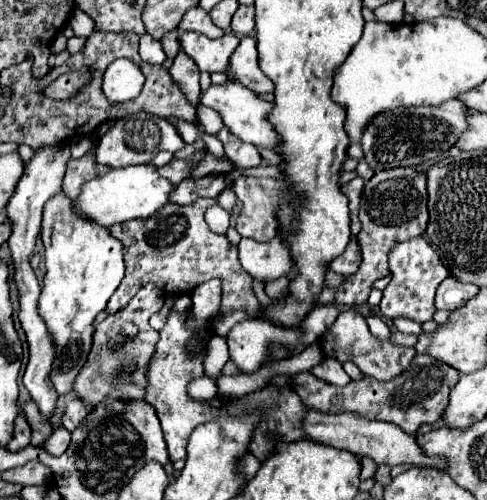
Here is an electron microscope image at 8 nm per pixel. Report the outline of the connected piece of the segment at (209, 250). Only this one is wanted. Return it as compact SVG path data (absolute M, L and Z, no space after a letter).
M201 198L194 204L178 206L178 212L176 210L160 210L160 212L156 212L156 216L150 216L146 220L134 219L122 224L116 224L116 226L110 228L110 234L116 236L124 246L126 276L124 276L122 284L112 294L112 298L110 298L108 306L106 306L108 314L118 312L148 282L154 282L163 293L174 294L176 292L187 293L194 290L196 286L200 286L202 282L212 280L212 278L222 280L222 306L220 306L222 314L236 312L236 310L244 310L252 318L256 318L256 314L260 314L260 302L256 300L256 296L252 292L252 276L240 266L237 246L232 245L226 235L212 232L205 222L204 212L209 203L209 199Z

